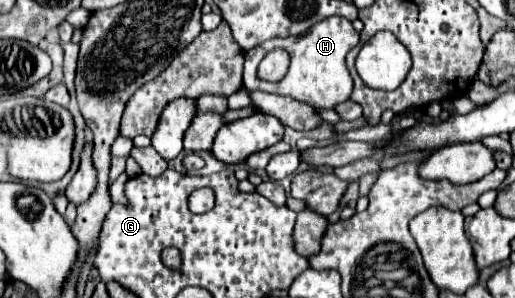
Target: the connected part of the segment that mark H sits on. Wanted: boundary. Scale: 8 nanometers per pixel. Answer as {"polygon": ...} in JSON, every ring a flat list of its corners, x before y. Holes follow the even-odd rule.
{"polygon":[[332,16,324,22,318,22,302,36,288,36,288,38,276,38,266,40,264,44,252,48,246,52,246,64,244,64,244,86,248,90,260,90,270,92,278,96,290,96,298,102,310,104,314,108,334,108,342,102,346,102,352,94,352,76,346,66,346,54,358,44,358,32,352,28,350,20,344,20,340,16],[274,48,284,48,290,54,290,68,282,82,264,82,256,76,256,68,260,60]]}

